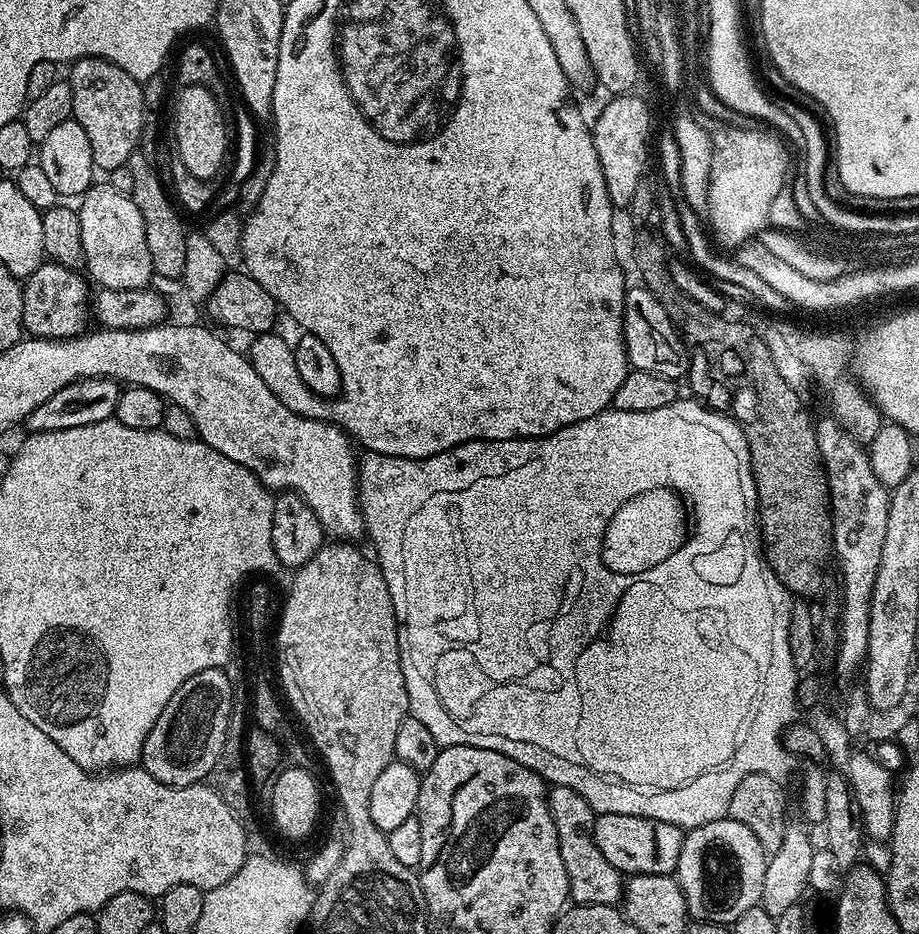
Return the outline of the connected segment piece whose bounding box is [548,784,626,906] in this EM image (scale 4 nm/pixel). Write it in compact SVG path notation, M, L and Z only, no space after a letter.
M557 784L548 788L550 818L554 818L554 830L558 830L558 850L562 850L562 866L566 866L568 894L573 905L616 906L624 899L625 877L606 858L594 842L591 832L598 813L570 786Z

